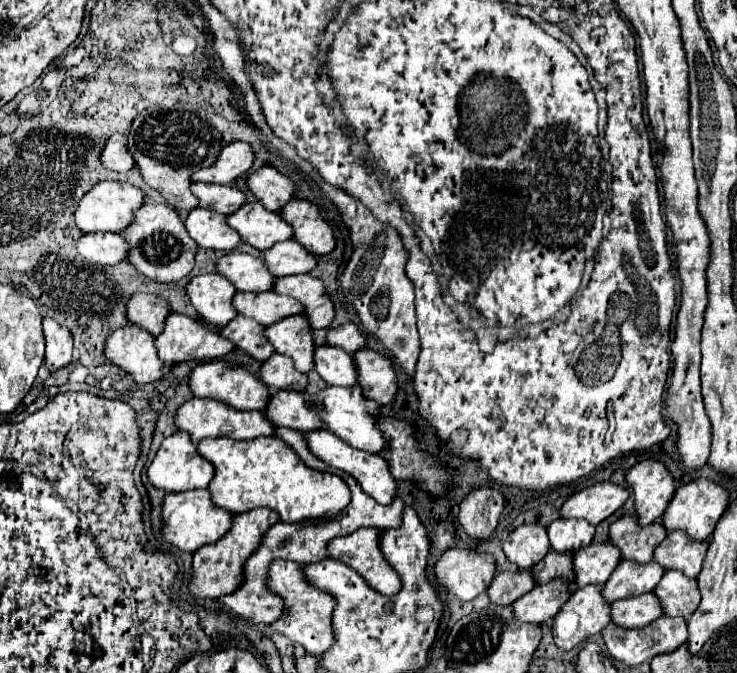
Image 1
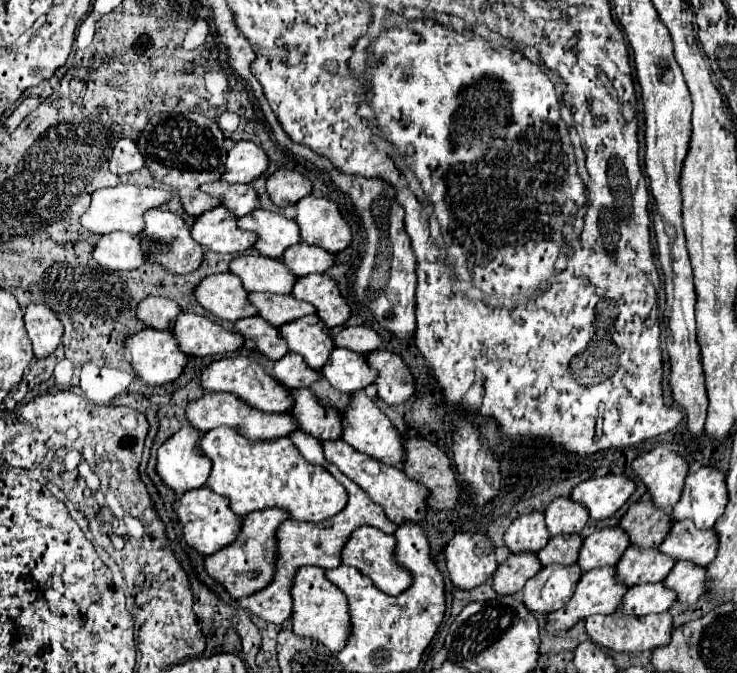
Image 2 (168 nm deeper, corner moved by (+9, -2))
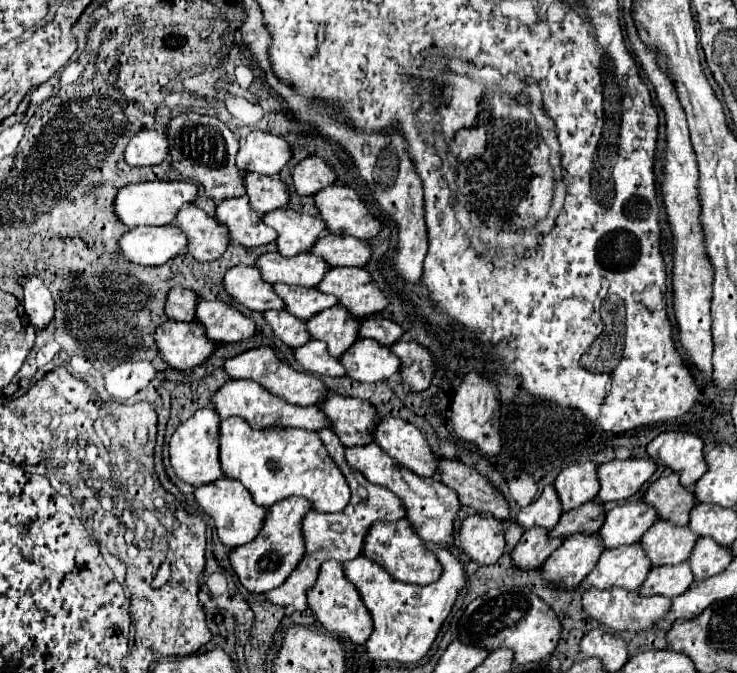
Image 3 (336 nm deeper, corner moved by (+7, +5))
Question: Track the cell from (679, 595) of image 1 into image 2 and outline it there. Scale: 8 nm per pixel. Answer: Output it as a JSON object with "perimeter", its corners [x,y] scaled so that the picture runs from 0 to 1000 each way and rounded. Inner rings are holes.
{"perimeter":[[[917,834],[901,866],[920,881],[923,896],[942,899],[955,881],[955,848],[958,842],[944,842],[944,837]]]}

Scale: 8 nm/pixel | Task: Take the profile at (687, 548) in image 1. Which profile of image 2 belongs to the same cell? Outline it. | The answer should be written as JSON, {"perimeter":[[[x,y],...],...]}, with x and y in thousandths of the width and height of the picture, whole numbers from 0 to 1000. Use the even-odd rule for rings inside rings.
{"perimeter":[[[917,774],[906,801],[896,810],[896,819],[915,831],[936,831],[953,842],[966,837],[972,828],[974,801],[969,786],[947,789],[947,783],[936,774]]]}

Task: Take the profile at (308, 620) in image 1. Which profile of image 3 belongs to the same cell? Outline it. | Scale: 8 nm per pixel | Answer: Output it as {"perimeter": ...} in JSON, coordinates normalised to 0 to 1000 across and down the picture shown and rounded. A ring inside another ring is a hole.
{"perimeter":[[[442,832],[434,841],[431,859],[426,871],[418,877],[418,903],[426,909],[429,921],[453,945],[472,951],[478,957],[494,957],[505,939],[505,918],[491,897],[483,874],[469,862],[464,850],[464,838],[456,832]]]}

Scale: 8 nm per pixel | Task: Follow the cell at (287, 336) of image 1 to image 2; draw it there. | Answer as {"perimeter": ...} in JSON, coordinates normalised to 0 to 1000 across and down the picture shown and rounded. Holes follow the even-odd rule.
{"perimeter":[[[415,468],[388,480],[380,486],[380,495],[388,504],[393,522],[407,525],[423,548],[437,548],[448,522],[453,519],[450,492],[440,486],[429,468]]]}

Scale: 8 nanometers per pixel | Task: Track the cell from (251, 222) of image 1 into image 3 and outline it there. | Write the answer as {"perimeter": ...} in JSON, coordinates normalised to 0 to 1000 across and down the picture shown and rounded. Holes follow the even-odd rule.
{"perimeter":[[[377,309],[358,318],[358,333],[377,345],[374,366],[383,380],[402,380],[415,374],[440,342],[434,321],[415,321],[391,309]]]}

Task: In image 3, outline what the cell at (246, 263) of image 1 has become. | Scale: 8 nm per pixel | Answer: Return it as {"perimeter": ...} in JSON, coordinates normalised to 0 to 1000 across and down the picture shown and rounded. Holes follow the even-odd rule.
{"perimeter":[[[361,374],[350,380],[347,398],[355,407],[355,416],[364,422],[383,419],[383,422],[407,422],[407,425],[426,425],[437,410],[442,407],[442,398],[448,398],[442,389],[437,389],[429,380],[421,380],[421,374],[402,377],[396,383],[385,383],[377,374]],[[410,416],[410,419],[396,419]]]}

